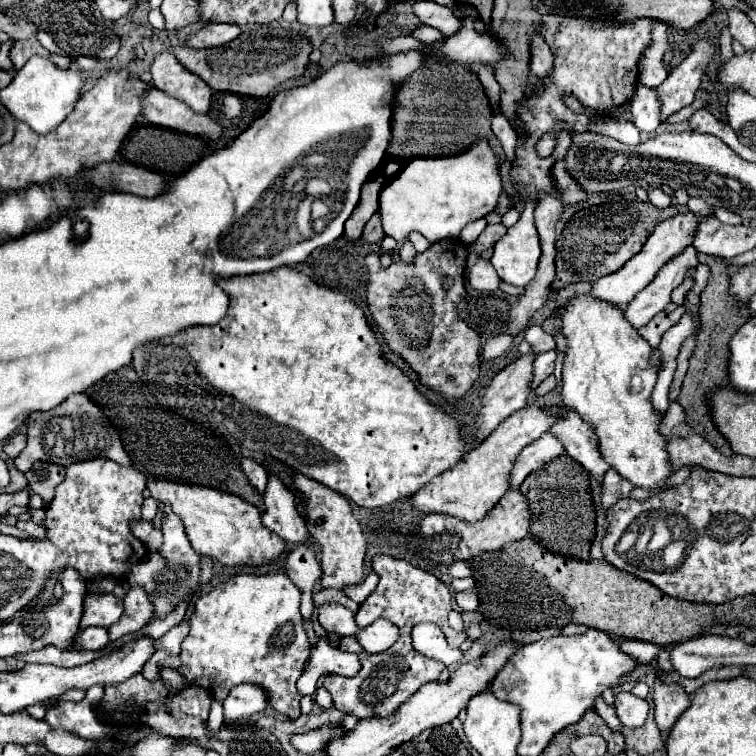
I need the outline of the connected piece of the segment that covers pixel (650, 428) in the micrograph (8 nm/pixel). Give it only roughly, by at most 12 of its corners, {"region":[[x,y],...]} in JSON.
{"region":[[592,294],[562,308],[564,404],[604,460],[672,474],[650,404],[652,346]]}

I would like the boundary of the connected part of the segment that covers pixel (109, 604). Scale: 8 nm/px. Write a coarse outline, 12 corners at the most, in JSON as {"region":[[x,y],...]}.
{"region":[[110,592],[84,594],[80,630],[110,628],[122,616],[122,600]]}

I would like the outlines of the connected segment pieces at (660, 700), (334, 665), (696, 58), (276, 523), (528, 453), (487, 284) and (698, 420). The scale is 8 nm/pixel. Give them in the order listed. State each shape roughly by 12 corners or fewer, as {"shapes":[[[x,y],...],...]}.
{"shapes":[[[655,673],[654,716],[660,730],[670,730],[688,708],[680,684],[665,684]],[[320,638],[298,680],[298,692],[312,696],[322,674],[356,676],[356,654]],[[700,40],[656,88],[660,122],[690,106],[714,44]],[[270,476],[262,524],[288,544],[308,542],[294,494]],[[552,432],[526,446],[510,472],[510,490],[564,452]],[[484,258],[468,266],[466,278],[478,292],[498,290],[500,278]],[[698,254],[702,292],[696,350],[678,402],[690,428],[722,454],[706,392],[728,384],[730,340],[752,316],[728,296],[728,264]]]}

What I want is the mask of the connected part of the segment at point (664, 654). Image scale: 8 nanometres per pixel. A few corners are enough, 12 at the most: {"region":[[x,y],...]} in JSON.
{"region":[[638,640],[619,644],[641,664],[657,656],[661,670],[674,671],[669,653],[660,645]]}

